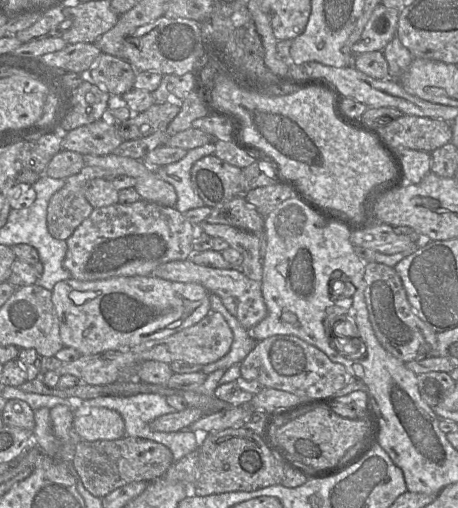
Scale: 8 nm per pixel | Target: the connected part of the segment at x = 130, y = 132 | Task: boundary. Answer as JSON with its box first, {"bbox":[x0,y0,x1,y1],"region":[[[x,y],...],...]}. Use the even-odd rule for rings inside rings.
{"bbox":[115,103,180,141],"region":[[[179,103],[153,104],[146,111],[134,114],[128,120],[115,123],[124,141],[147,137],[158,130],[166,130],[180,111]]]}

